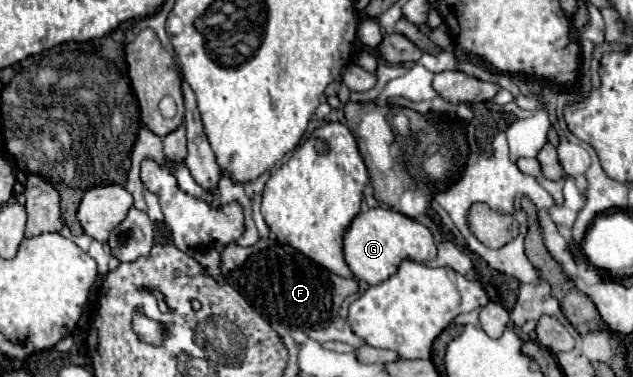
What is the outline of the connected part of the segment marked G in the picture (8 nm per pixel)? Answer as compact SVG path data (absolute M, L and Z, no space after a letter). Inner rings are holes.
M382 205L360 211L344 233L344 259L354 277L366 281L368 285L376 285L388 279L406 257L424 263L430 261L434 255L436 245L432 233L424 225L398 211L384 209Z

